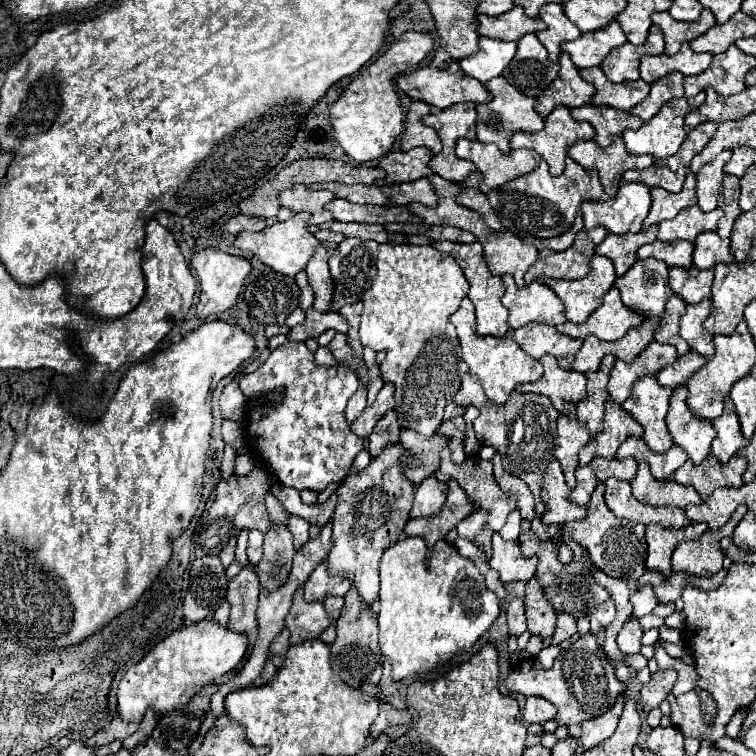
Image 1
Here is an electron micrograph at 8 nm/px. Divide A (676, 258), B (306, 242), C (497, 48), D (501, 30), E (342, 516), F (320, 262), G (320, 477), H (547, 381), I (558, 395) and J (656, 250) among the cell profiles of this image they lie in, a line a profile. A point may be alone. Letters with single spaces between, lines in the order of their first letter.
A J
B
C
D
E
F
G
H I

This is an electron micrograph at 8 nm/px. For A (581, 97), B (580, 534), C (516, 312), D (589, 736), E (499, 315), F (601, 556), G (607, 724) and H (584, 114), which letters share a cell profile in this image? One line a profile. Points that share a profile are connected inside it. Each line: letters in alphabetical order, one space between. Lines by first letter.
A
B F
C
D G
E
H

